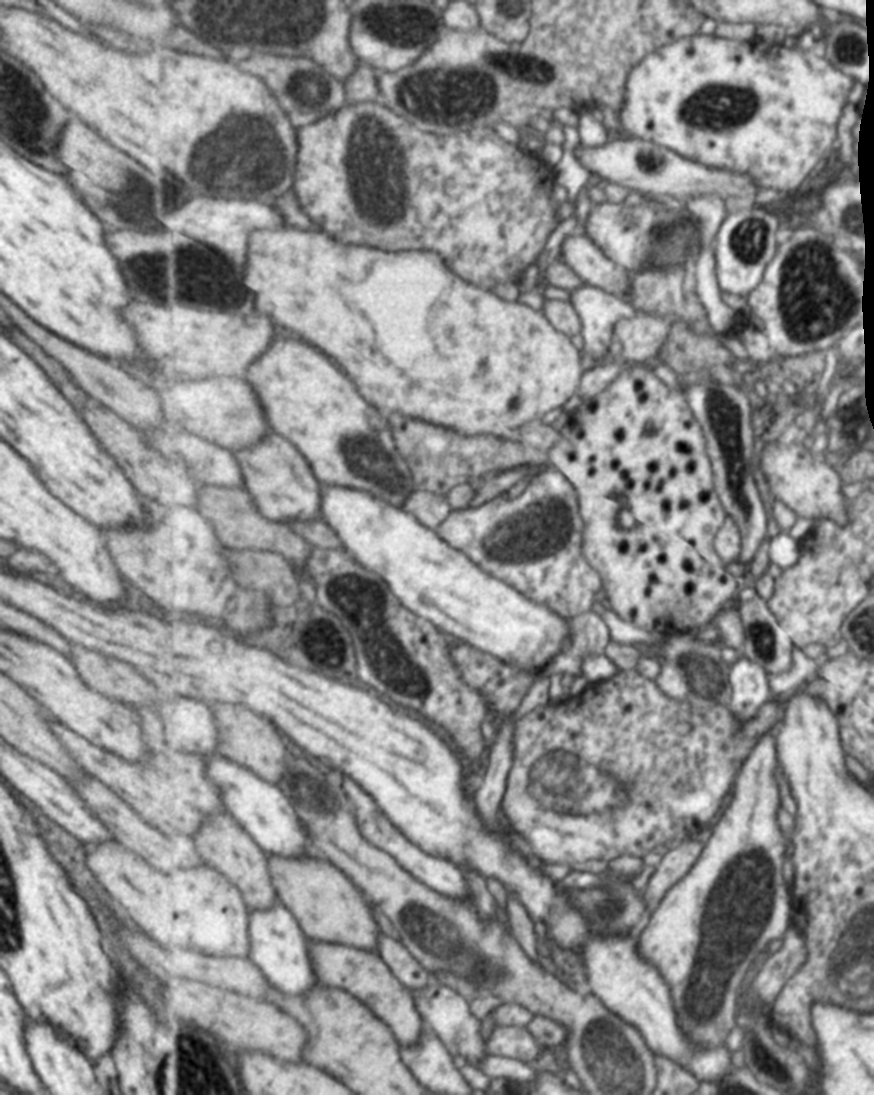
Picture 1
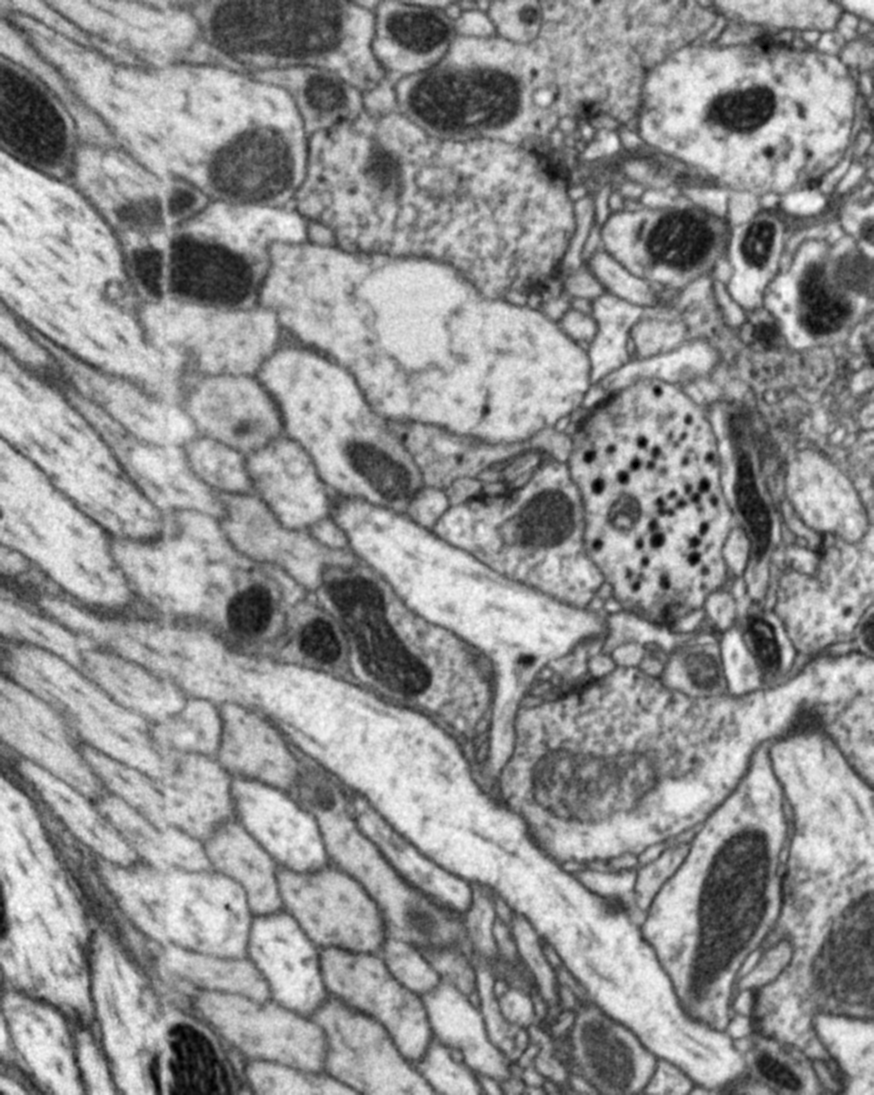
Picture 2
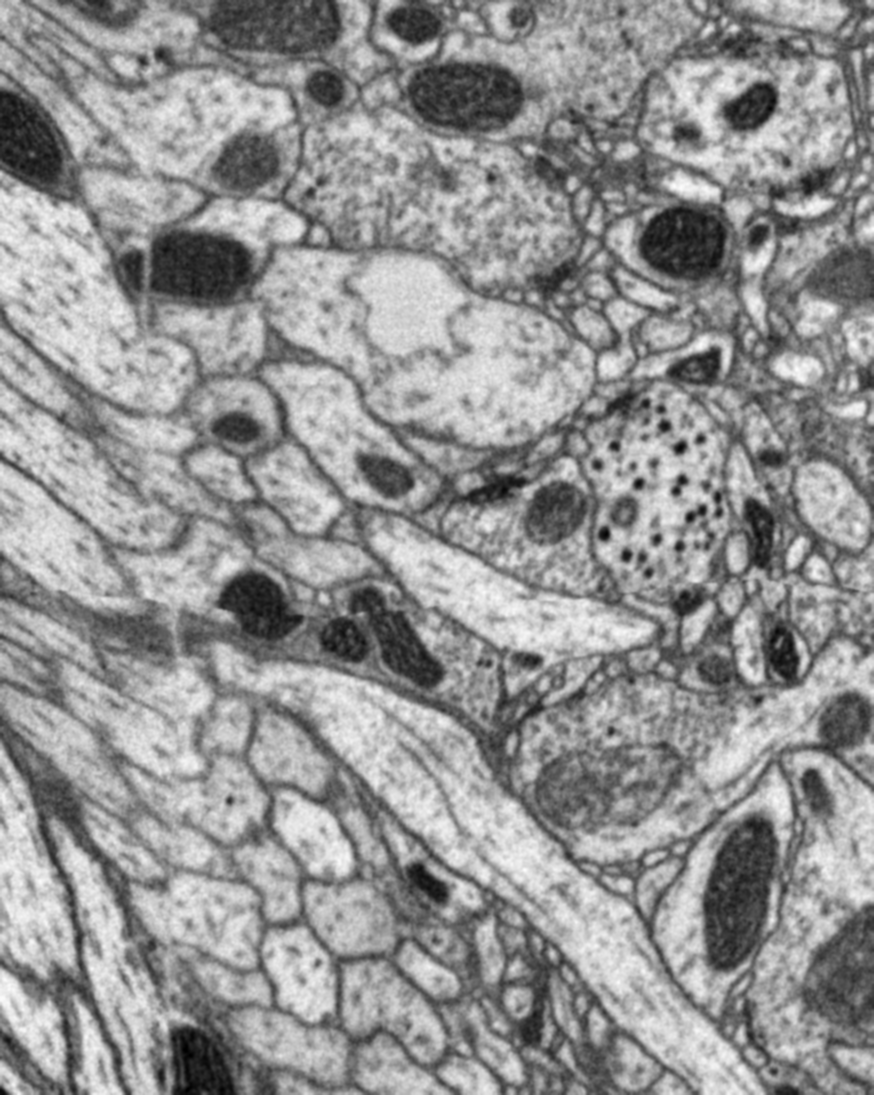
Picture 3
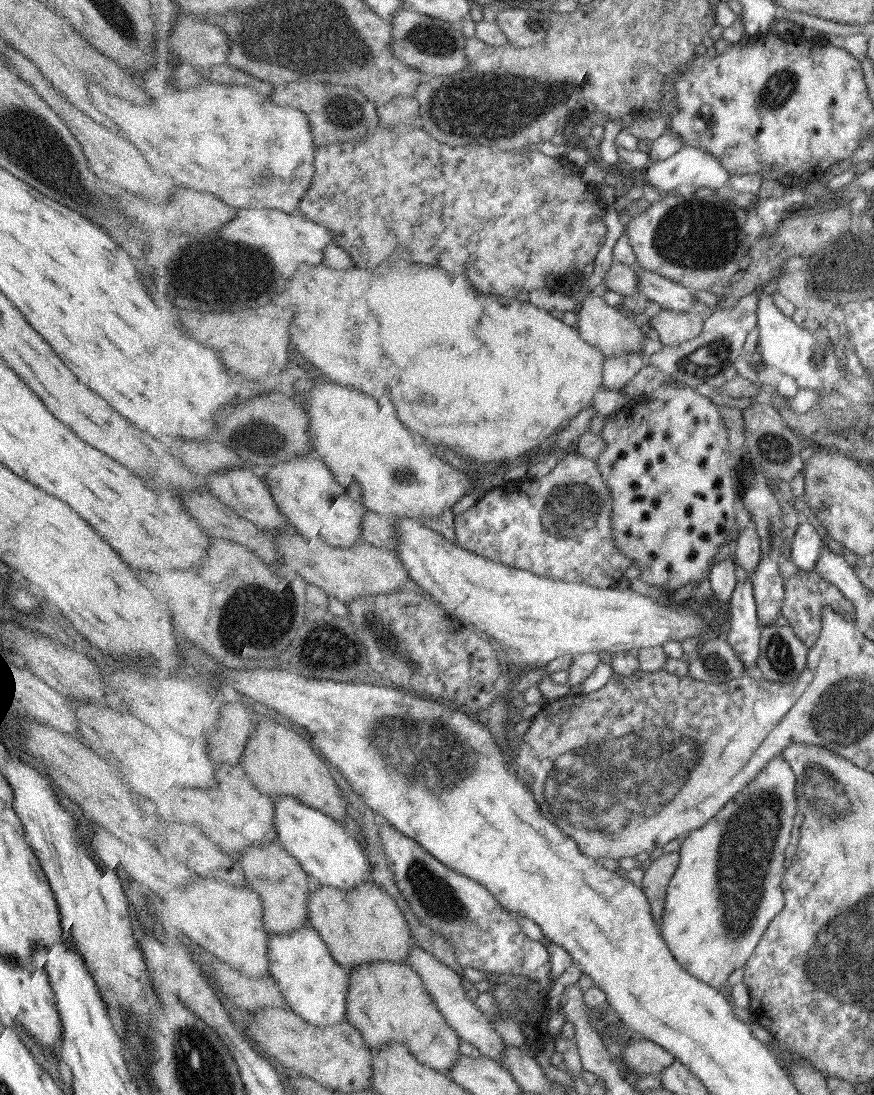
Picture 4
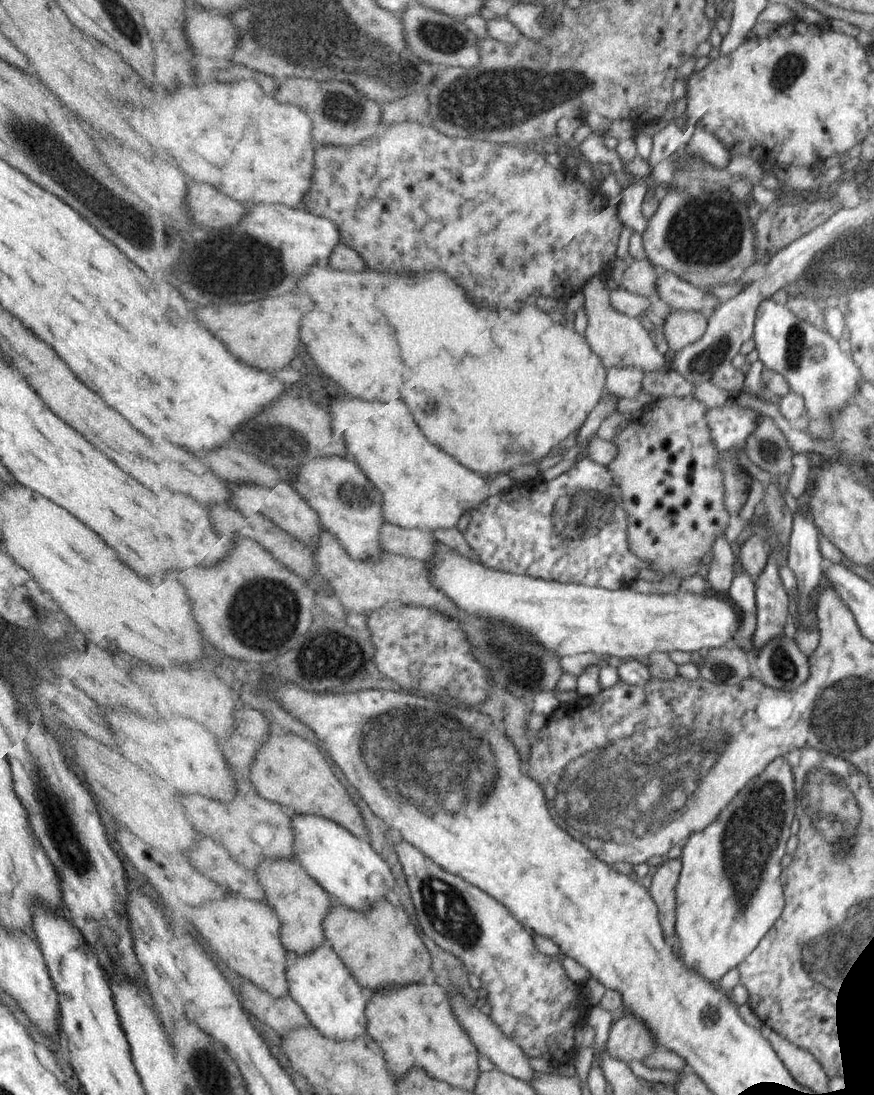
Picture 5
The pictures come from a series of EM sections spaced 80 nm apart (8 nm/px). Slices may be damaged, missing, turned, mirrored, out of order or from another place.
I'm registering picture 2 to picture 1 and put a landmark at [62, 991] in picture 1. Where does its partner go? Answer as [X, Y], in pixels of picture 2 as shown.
[55, 986]

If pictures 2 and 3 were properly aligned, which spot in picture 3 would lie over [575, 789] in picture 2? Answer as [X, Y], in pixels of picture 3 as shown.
[575, 790]

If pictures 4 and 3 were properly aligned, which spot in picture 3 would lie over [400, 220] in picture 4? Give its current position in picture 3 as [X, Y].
[392, 206]

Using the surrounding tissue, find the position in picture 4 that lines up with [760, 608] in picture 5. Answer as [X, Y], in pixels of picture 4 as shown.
[762, 605]

